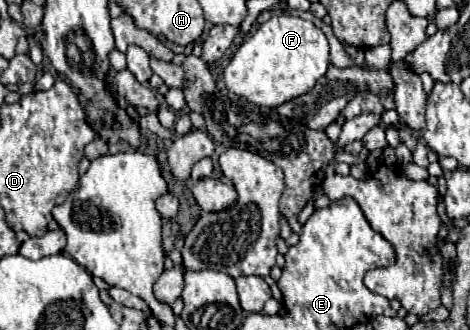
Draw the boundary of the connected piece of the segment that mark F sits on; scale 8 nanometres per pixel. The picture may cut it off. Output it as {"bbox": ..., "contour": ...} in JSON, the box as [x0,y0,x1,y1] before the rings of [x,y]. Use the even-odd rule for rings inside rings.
{"bbox":[224,16,330,108],"contour":[[[272,16],[268,22],[244,38],[230,64],[224,68],[226,88],[264,108],[278,108],[314,88],[330,64],[328,40],[312,22],[294,16]]]}

